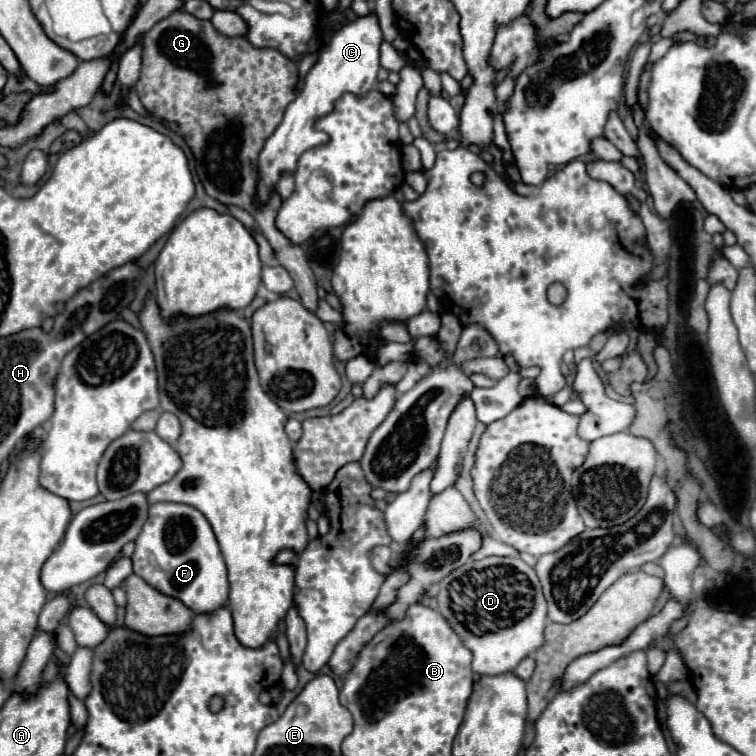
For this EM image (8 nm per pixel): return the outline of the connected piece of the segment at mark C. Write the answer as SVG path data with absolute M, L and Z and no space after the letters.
M374 13L368 17L358 17L356 21L346 23L338 31L334 31L332 39L320 51L318 63L306 75L304 89L288 105L282 123L268 137L268 141L264 143L264 149L258 155L258 185L256 185L256 193L252 199L256 207L268 203L270 195L276 191L274 187L278 185L284 173L296 171L298 159L304 151L316 149L328 143L328 135L324 131L318 131L314 125L320 117L326 117L328 113L332 113L336 101L344 93L364 97L372 89L376 89L376 73L380 69L380 63L378 63L380 43L382 43L382 33L380 33L378 19Z

